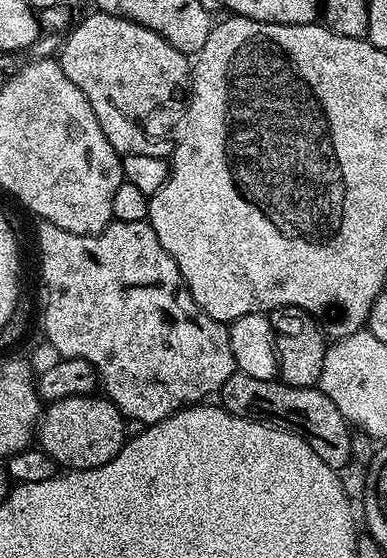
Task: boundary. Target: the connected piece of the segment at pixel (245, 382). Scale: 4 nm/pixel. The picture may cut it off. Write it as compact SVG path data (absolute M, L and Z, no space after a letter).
M237 371L229 375L229 379L225 379L225 383L217 394L217 401L226 413L232 413L235 417L263 421L267 425L276 425L279 429L287 429L291 433L296 433L301 439L305 439L309 447L313 447L313 451L317 451L317 455L321 455L321 459L325 459L325 463L329 463L329 467L333 470L338 471L350 458L352 430L347 420L341 415L341 411L337 411L333 399L329 399L329 395L325 395L318 387L314 389L293 387L278 379L273 381L253 379L253 375L245 375Z

